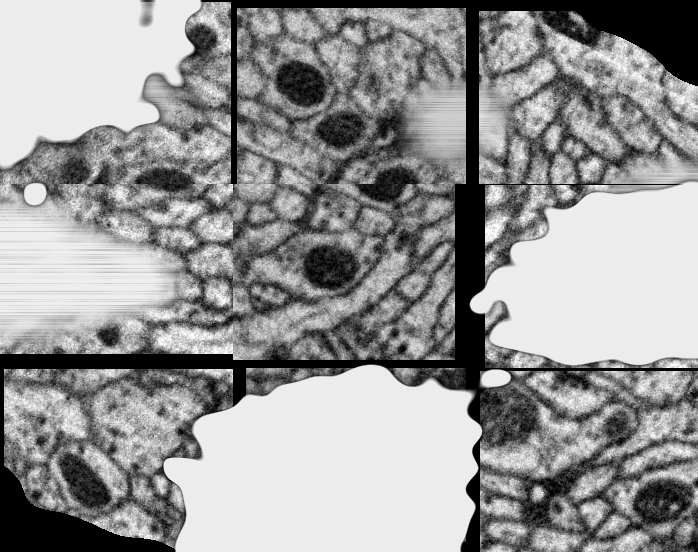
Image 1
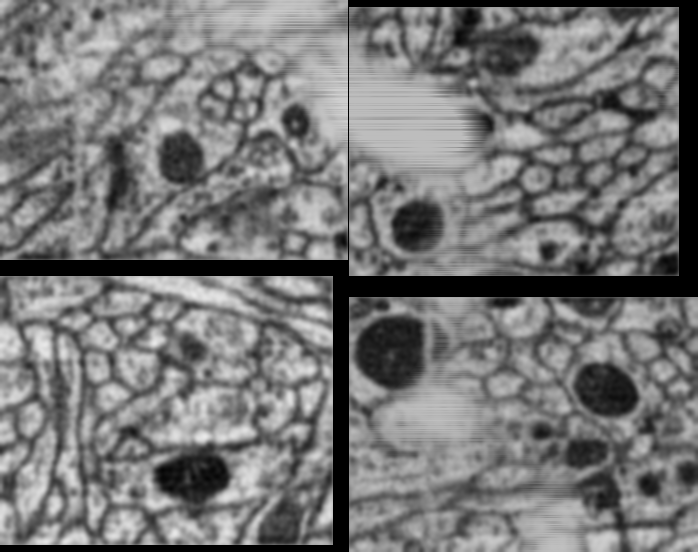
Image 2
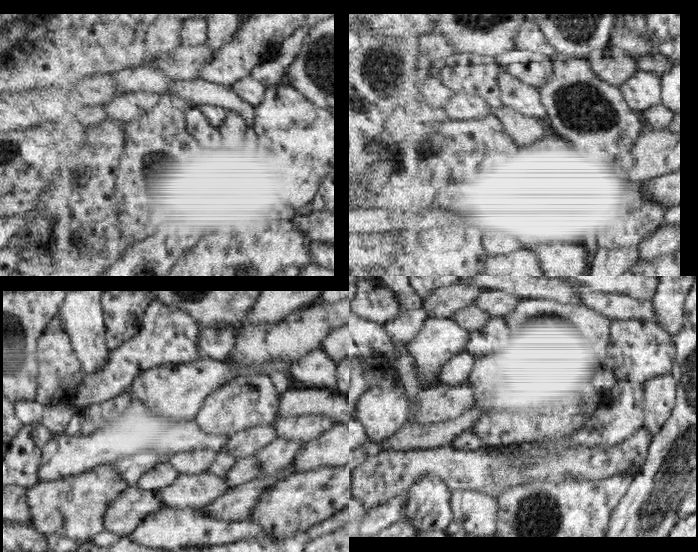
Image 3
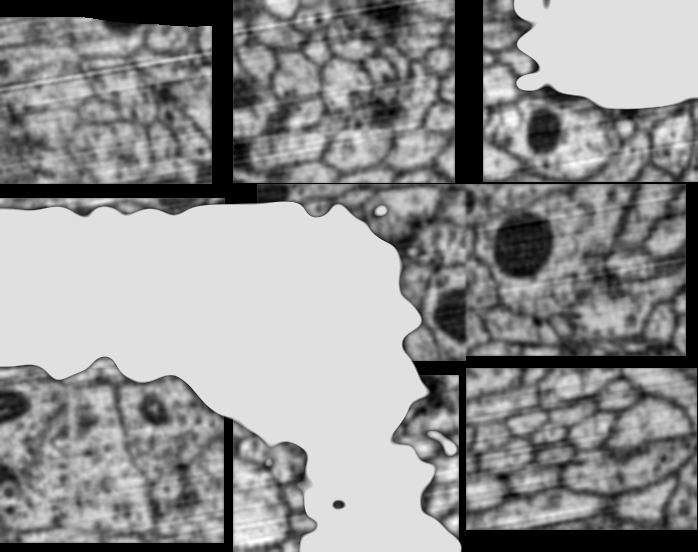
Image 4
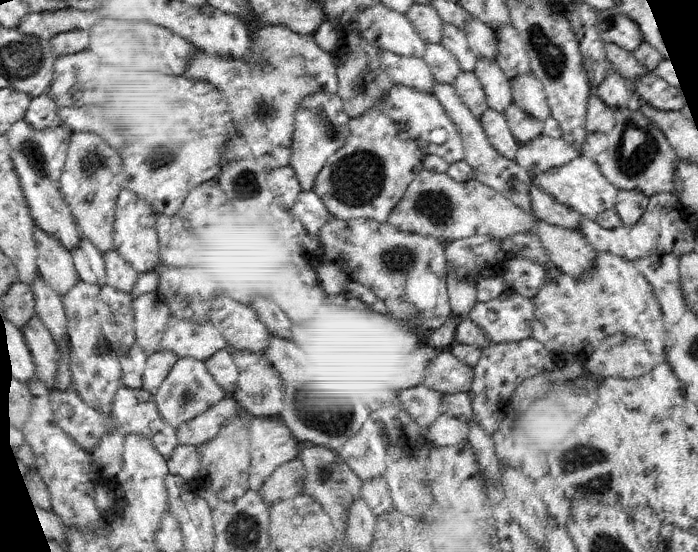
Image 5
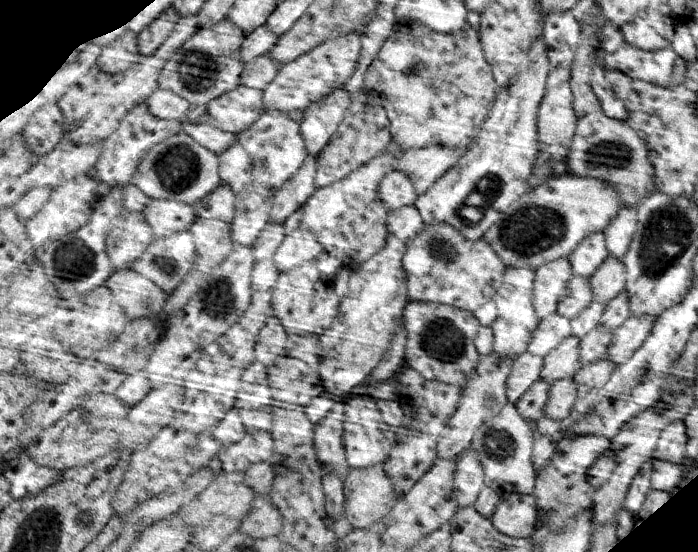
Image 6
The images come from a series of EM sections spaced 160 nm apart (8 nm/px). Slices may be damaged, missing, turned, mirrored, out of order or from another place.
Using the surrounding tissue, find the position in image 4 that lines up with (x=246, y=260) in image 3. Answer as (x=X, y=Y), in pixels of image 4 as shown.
(x=255, y=530)

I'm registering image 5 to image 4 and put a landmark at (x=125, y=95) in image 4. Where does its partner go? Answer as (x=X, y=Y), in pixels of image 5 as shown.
(x=237, y=537)

